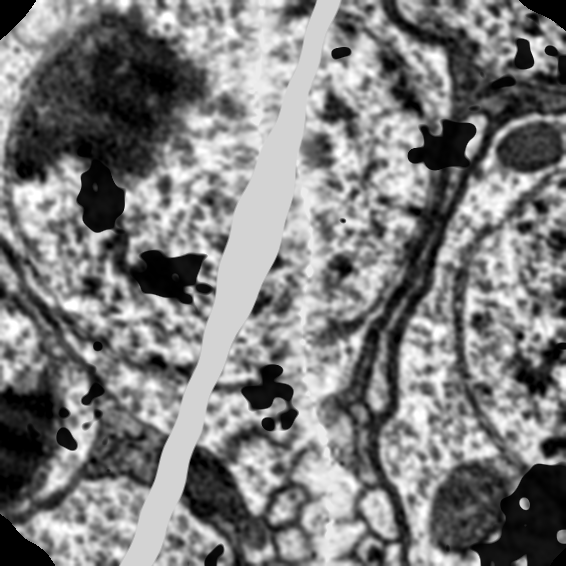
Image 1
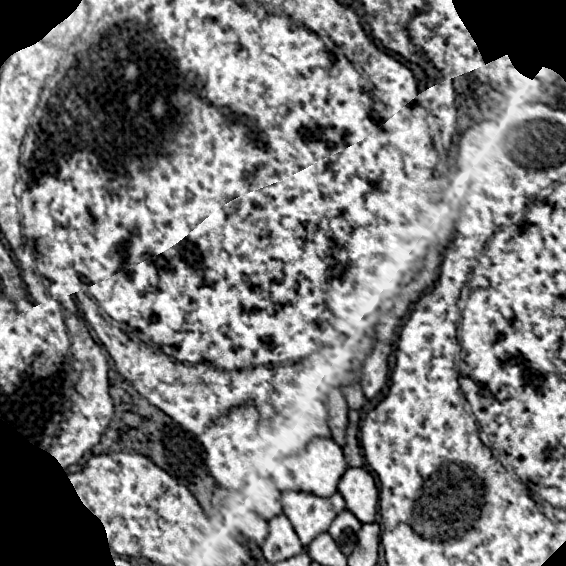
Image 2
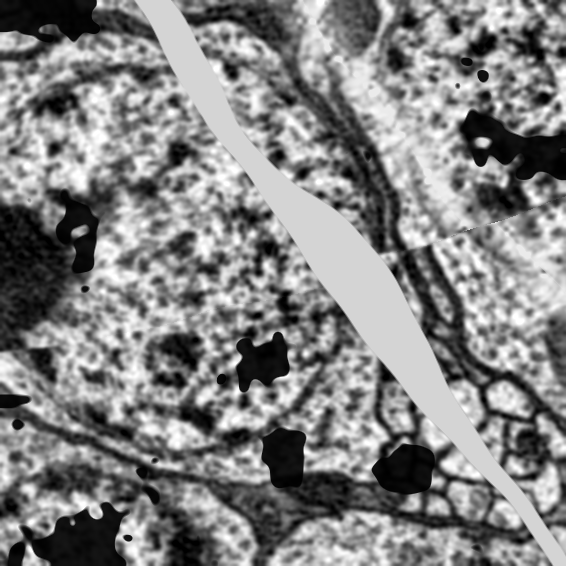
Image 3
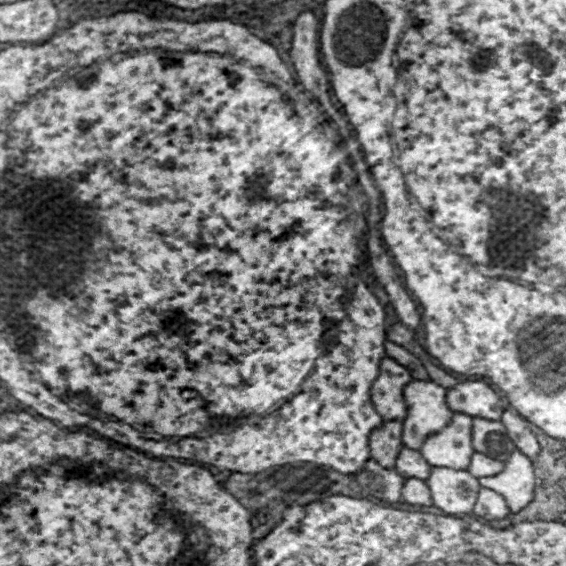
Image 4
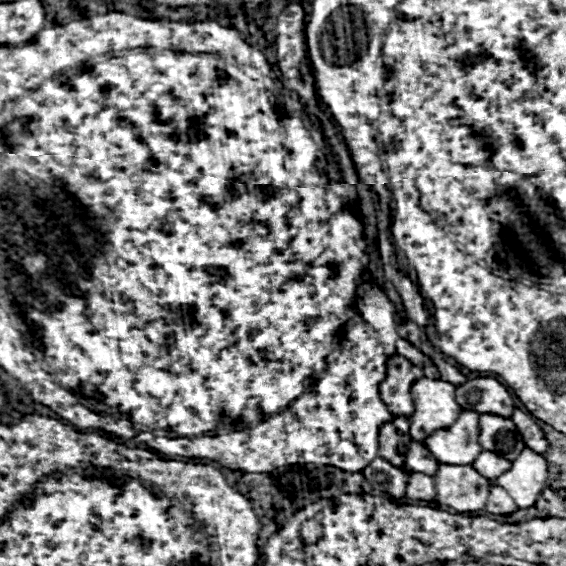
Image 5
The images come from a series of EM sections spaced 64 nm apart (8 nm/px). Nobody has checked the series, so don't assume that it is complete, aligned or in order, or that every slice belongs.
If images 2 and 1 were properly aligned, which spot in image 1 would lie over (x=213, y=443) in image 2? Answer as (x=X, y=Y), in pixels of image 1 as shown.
(x=229, y=462)

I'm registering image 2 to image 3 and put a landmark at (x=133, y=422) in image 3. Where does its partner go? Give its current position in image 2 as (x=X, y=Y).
(x=64, y=281)

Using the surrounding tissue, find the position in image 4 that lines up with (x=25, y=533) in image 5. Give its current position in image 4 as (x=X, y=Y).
(x=12, y=533)

